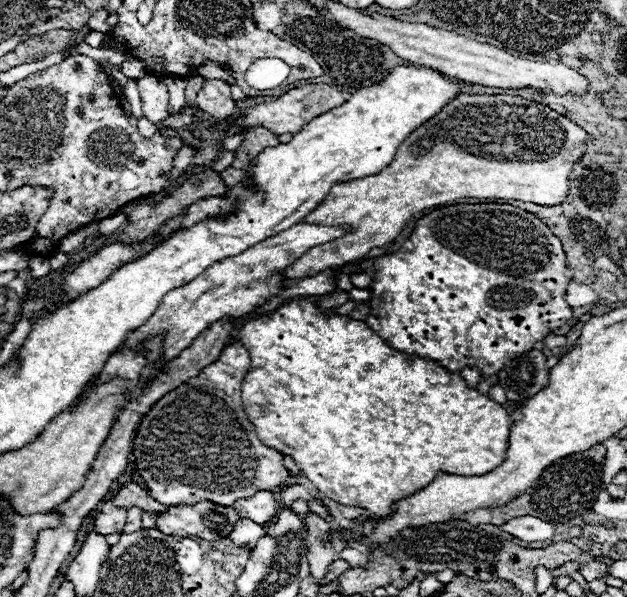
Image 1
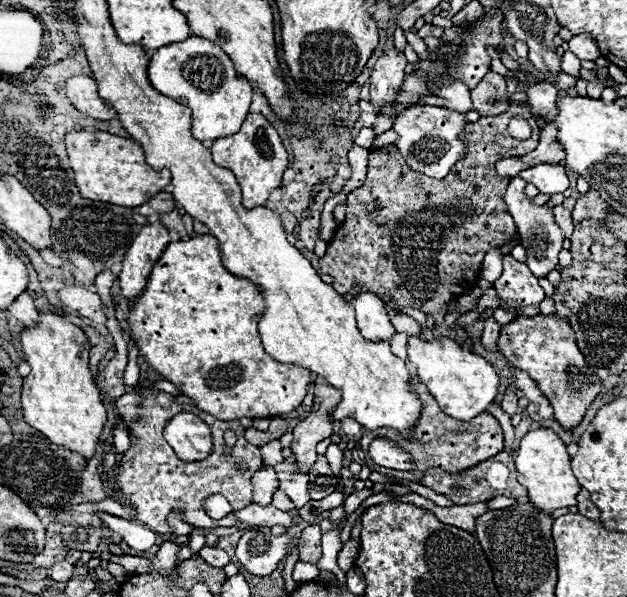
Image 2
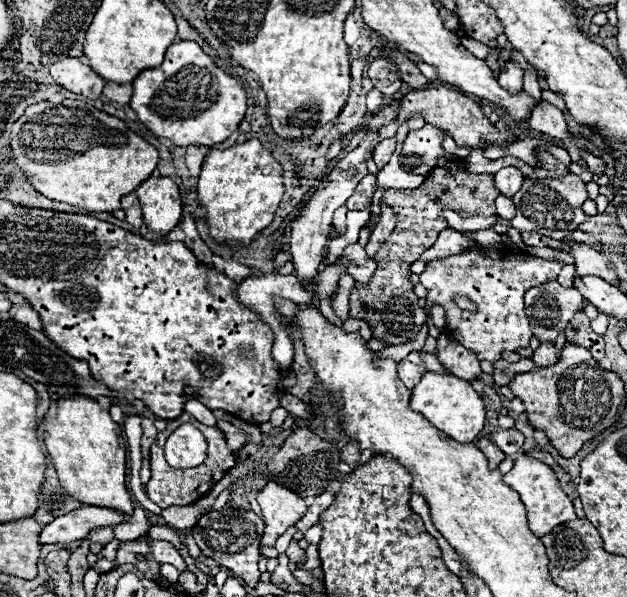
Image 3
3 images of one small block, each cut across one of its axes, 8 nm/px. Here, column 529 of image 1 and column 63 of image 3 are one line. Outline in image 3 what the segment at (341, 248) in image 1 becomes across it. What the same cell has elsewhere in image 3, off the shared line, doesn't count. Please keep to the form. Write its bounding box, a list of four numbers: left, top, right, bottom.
[10,100,160,212]

